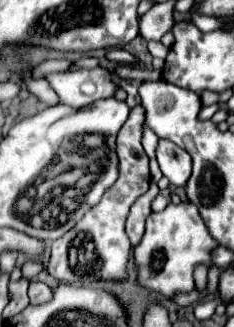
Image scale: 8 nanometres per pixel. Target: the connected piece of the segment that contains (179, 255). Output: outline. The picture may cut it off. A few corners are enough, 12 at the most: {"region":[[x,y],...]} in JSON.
{"region":[[195,204],[147,218],[139,282],[173,298],[195,288],[218,245]]}

